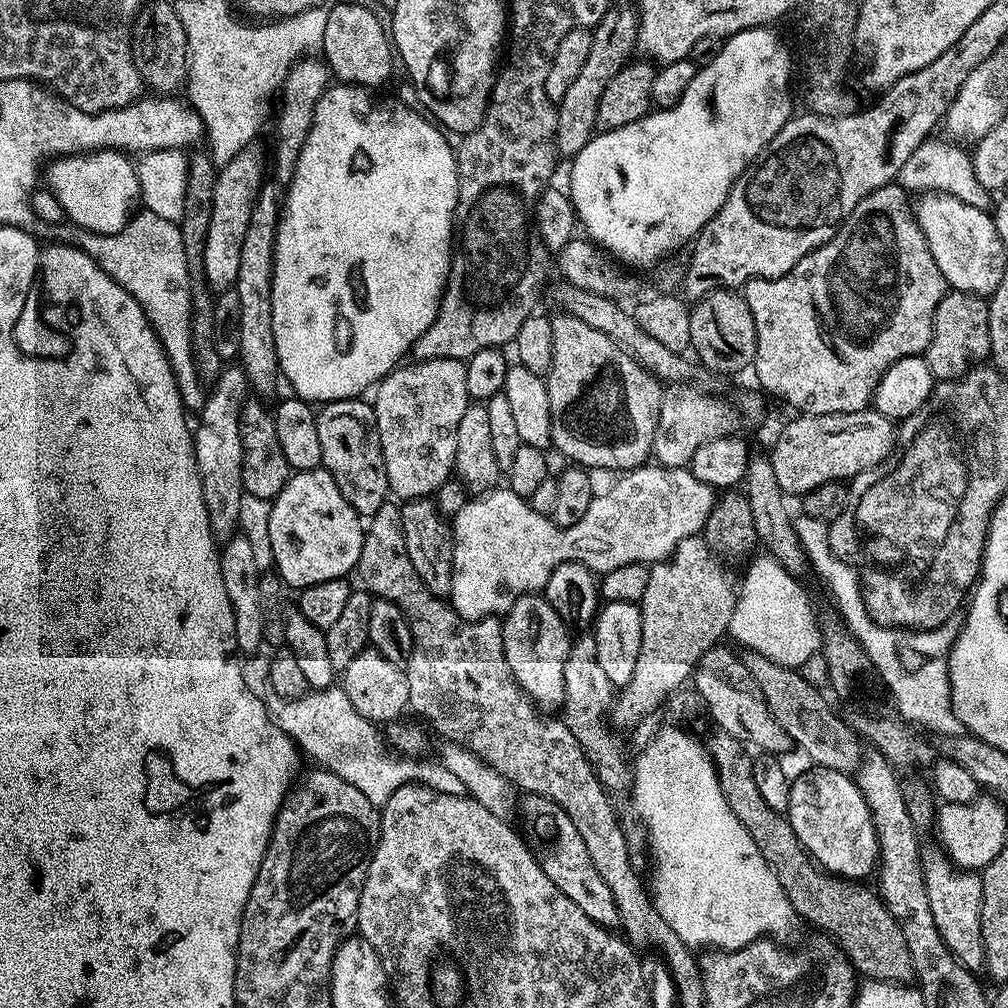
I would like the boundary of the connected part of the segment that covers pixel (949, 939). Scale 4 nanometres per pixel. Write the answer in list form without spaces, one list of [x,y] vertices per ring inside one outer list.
[[[939,847],[920,849],[920,865],[924,867],[926,898],[930,902],[930,914],[934,914],[936,929],[944,939],[944,944],[956,955],[956,959],[966,968],[983,969],[984,943],[980,925],[982,906],[982,882],[975,871],[965,871],[949,859]]]

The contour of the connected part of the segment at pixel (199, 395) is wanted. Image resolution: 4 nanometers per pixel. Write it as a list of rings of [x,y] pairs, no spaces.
[[[140,210],[118,234],[98,236],[95,232],[81,231],[79,235],[79,248],[86,255],[93,256],[101,270],[142,306],[170,362],[185,409],[203,408],[206,385],[198,378],[192,353],[192,280],[188,277],[179,223]]]

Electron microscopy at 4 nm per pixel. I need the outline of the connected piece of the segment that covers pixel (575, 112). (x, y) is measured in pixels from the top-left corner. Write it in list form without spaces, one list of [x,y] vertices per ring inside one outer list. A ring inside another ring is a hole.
[[[613,6],[607,14],[595,25],[590,42],[590,54],[582,70],[578,70],[578,78],[570,82],[566,94],[558,101],[556,110],[556,151],[561,157],[575,158],[593,138],[597,131],[596,119],[598,118],[598,102],[602,98],[602,90],[618,70],[633,59],[632,51],[637,51],[636,30],[638,16],[631,7],[619,8]]]

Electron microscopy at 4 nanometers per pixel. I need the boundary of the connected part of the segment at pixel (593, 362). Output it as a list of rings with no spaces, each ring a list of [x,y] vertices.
[[[556,314],[551,317],[552,333],[554,334],[554,354],[552,368],[548,371],[546,383],[550,404],[554,404],[554,412],[560,414],[562,408],[578,396],[582,386],[592,376],[606,376],[600,374],[598,368],[612,360],[612,352],[621,349],[615,340],[610,339],[602,330],[594,330],[594,326],[586,326],[586,322],[578,322],[578,318]]]

